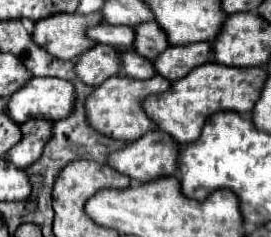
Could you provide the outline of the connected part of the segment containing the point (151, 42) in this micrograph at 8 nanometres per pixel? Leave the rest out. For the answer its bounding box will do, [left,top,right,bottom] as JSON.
[134,22,170,60]

